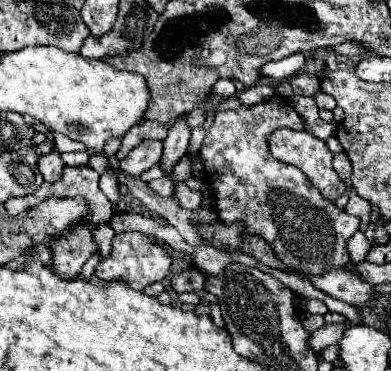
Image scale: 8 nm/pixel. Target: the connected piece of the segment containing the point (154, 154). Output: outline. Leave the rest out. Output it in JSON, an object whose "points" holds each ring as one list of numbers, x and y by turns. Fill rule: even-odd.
{"points":[[142,141,120,161,120,169,132,177,140,177,140,173,160,161,162,147,162,141]]}

